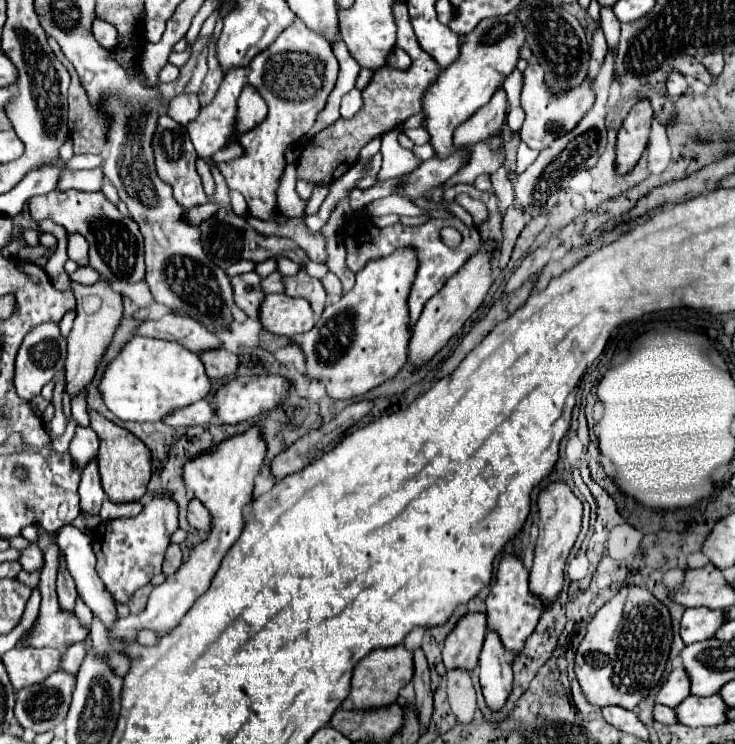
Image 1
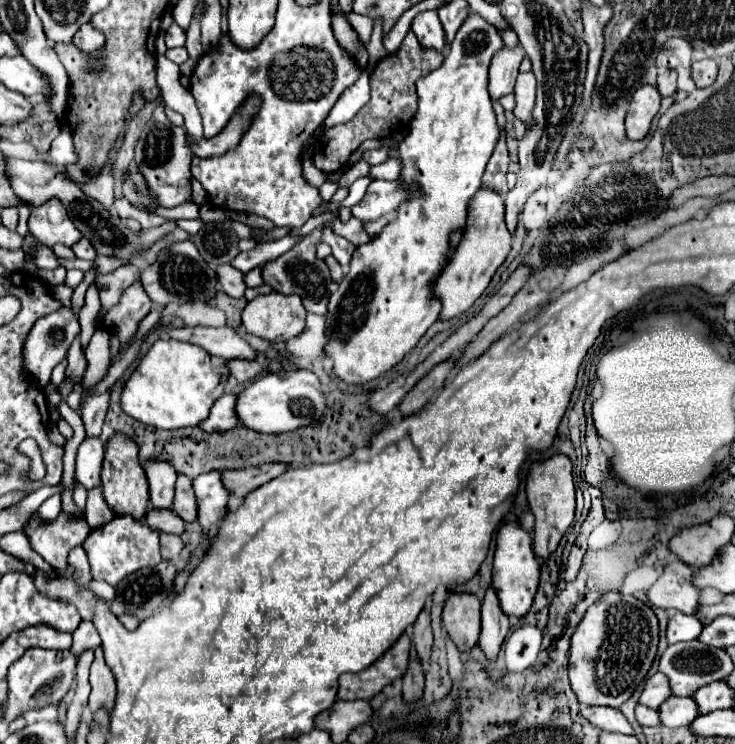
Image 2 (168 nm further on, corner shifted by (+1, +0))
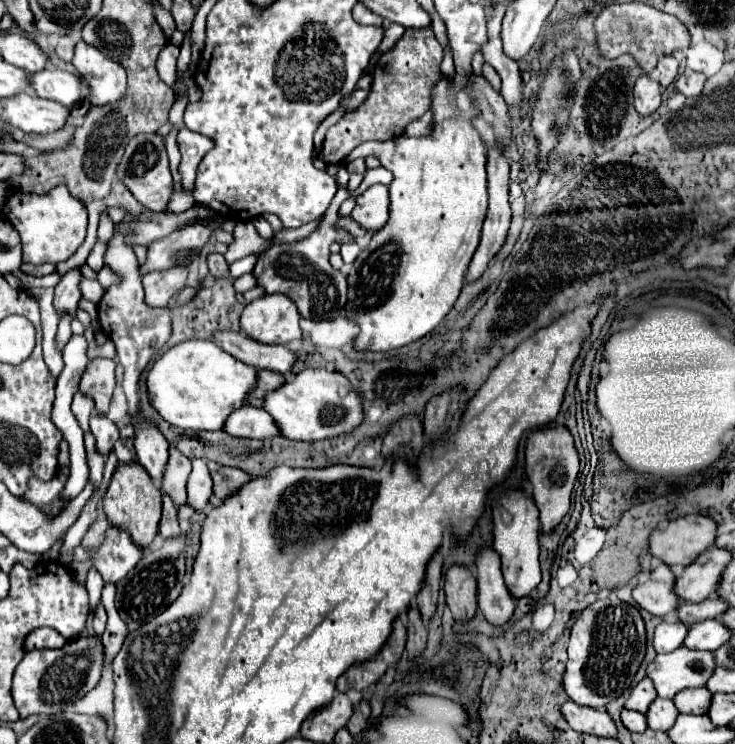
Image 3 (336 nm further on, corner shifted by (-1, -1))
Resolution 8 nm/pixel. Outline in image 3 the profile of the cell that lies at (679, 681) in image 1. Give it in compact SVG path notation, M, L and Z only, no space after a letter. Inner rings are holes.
M644 678L638 682L638 686L632 690L628 702L626 702L626 708L630 710L638 710L638 712L644 712L648 710L648 706L656 700L656 688L654 688L654 682L650 678Z

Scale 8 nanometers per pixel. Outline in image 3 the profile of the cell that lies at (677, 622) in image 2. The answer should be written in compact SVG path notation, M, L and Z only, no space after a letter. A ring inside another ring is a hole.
M664 620L654 632L654 648L656 652L672 652L674 648L682 646L682 640L688 634L688 626L680 620Z

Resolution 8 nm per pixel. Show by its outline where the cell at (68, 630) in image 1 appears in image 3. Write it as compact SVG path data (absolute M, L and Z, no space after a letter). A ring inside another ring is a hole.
M38 628L32 630L24 640L24 650L38 650L38 648L62 648L66 644L66 638L60 636L54 628Z

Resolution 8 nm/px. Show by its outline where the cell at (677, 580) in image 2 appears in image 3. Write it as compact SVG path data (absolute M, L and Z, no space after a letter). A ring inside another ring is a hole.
M660 564L656 570L652 570L650 578L642 584L638 584L632 592L634 600L640 604L640 608L648 610L654 616L666 616L678 610L680 598L674 592L676 580L668 564Z

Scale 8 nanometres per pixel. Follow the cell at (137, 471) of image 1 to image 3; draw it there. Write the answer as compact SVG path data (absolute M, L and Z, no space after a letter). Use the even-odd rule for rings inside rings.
M138 462L118 464L110 480L110 486L104 494L104 512L114 526L124 526L124 530L134 538L134 542L138 542L140 546L150 546L150 542L158 534L158 522L162 512L162 492L148 478L148 472L144 470L142 464Z

